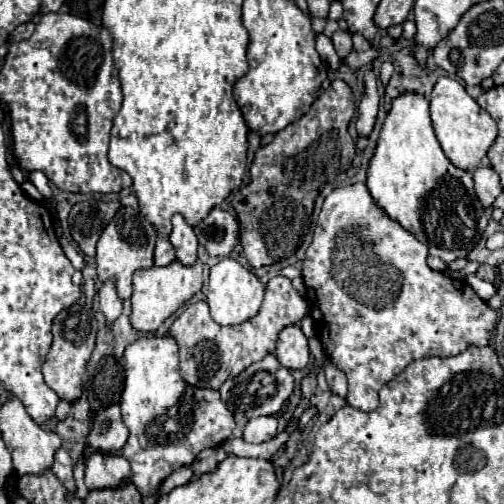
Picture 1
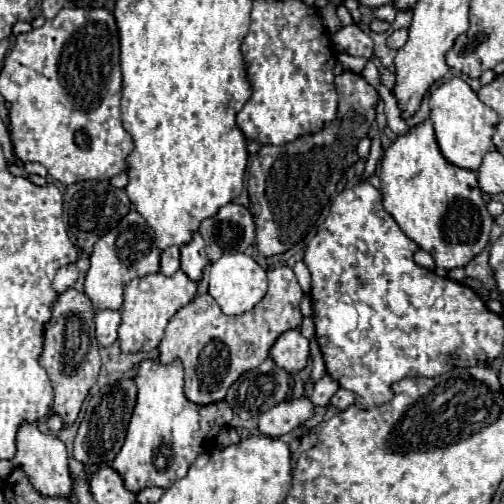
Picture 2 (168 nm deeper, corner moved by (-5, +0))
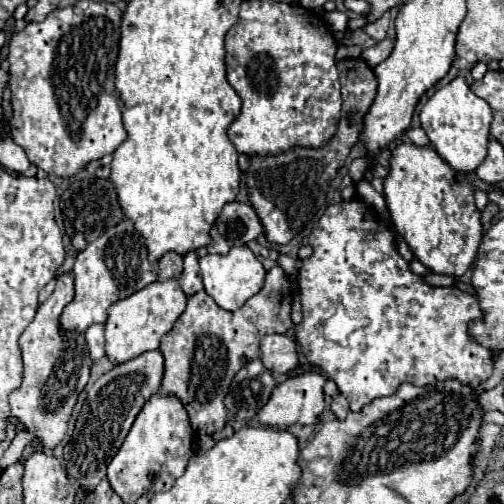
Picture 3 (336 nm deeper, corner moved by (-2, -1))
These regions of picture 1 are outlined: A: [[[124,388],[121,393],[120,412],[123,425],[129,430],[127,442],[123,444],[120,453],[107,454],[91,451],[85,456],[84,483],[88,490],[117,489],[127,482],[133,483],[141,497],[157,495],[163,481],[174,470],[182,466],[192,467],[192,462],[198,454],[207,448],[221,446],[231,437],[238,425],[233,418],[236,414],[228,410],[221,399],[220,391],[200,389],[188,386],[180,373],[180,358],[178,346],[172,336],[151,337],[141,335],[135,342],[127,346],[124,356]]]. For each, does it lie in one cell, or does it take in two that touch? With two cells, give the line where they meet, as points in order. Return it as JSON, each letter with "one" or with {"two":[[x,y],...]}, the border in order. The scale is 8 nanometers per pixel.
{"A":{"two":[[120,453],[129,464],[130,481]]}}

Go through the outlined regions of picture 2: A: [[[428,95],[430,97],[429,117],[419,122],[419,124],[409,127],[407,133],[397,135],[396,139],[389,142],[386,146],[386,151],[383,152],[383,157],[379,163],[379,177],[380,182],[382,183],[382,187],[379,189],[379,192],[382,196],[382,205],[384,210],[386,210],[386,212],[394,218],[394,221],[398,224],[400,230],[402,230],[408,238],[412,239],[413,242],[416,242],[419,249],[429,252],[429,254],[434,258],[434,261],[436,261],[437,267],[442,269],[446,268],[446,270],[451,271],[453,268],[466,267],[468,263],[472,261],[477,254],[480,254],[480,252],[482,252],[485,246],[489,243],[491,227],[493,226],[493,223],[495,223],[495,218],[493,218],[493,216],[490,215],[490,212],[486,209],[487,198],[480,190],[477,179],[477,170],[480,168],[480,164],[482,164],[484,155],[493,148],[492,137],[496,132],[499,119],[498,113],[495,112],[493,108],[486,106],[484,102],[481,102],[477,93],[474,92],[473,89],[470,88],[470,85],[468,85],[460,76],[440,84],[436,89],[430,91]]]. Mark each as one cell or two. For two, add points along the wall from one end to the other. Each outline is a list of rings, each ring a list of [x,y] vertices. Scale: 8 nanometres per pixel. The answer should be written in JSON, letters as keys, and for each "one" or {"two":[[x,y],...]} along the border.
{"A":{"two":[[429,117],[441,153],[455,165],[476,171]]}}

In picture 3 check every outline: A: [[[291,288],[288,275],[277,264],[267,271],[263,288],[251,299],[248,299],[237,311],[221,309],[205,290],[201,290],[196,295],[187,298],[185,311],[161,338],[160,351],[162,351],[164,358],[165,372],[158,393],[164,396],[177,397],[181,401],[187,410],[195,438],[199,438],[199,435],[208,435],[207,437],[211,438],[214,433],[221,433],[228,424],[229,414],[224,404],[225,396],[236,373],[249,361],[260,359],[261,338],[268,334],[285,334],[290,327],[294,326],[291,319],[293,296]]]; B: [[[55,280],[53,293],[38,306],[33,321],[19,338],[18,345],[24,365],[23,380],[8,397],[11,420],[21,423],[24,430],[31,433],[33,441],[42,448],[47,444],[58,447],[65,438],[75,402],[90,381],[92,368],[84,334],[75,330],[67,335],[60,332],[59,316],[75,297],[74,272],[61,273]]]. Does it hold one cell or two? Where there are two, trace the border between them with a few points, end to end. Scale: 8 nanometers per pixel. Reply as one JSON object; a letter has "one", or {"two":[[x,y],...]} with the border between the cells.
{"A":"one","B":"one"}

